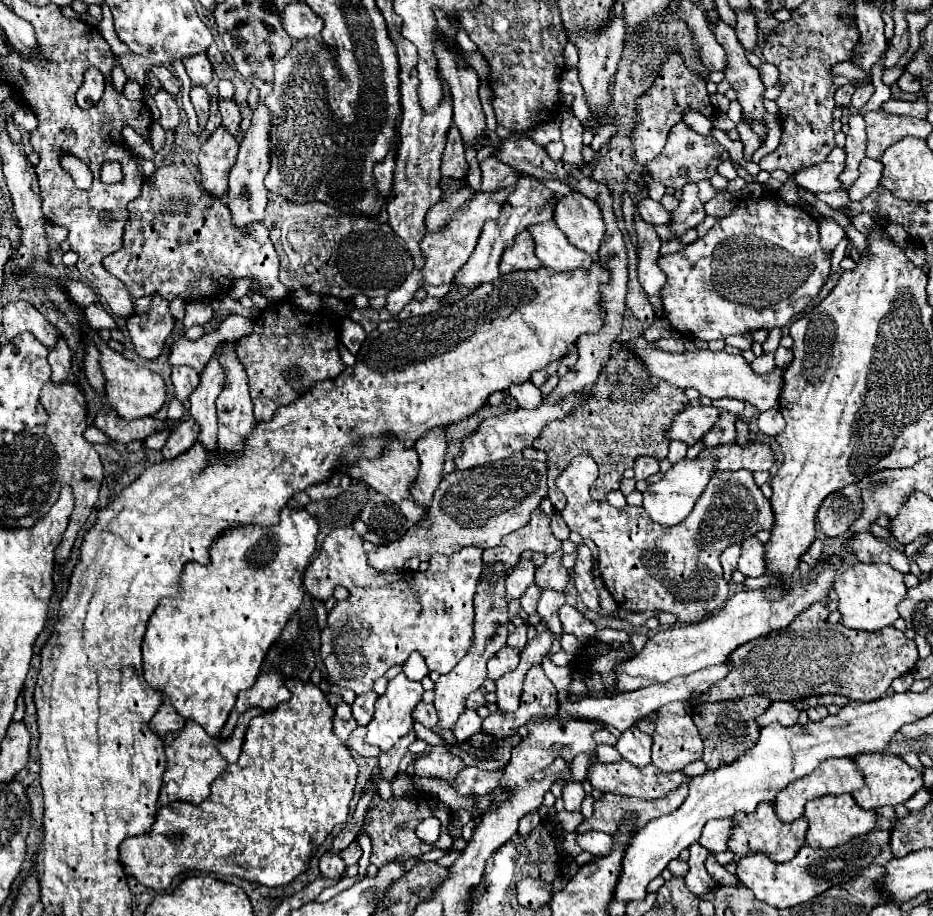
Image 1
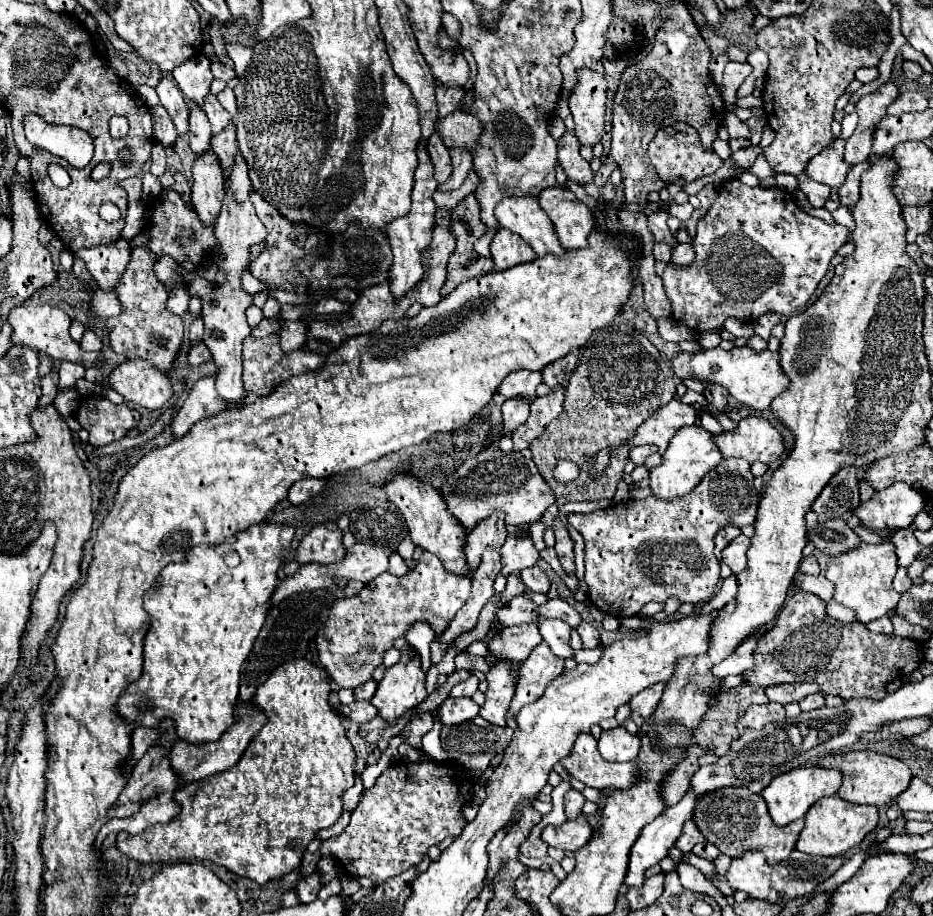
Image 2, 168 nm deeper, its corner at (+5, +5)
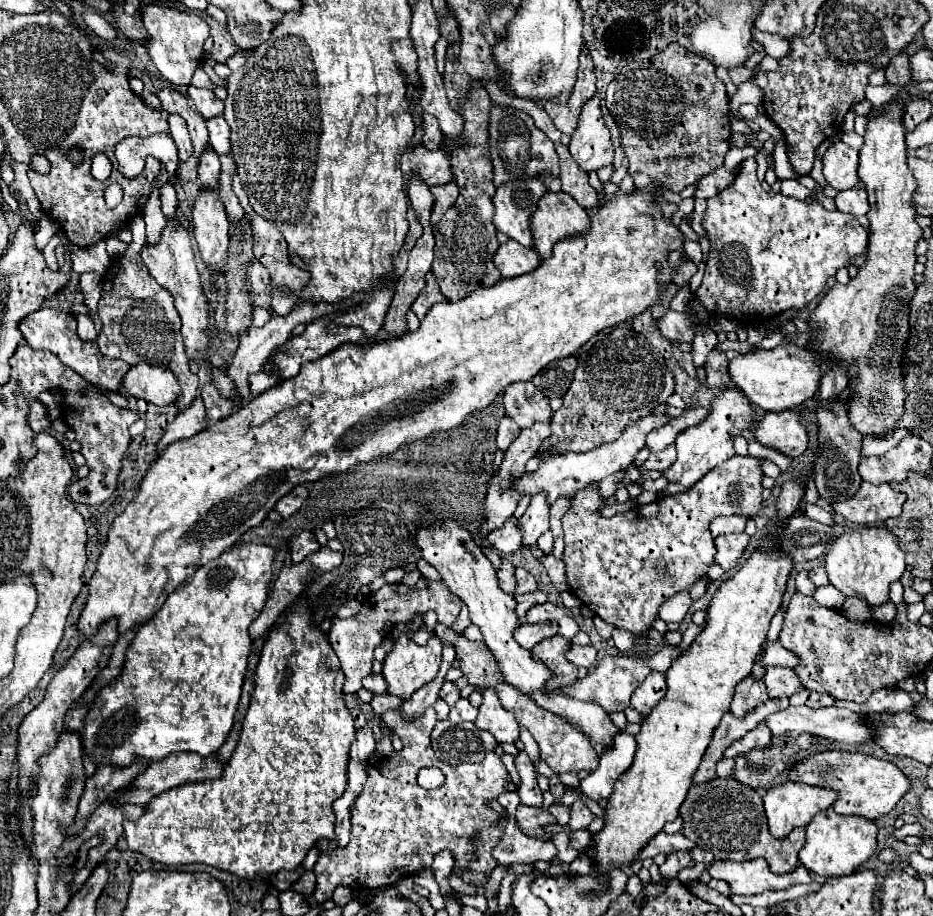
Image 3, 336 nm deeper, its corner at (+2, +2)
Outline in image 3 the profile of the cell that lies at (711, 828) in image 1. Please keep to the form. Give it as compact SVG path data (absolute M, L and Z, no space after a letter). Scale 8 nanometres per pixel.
M659 832L655 838L651 838L649 840L649 844L641 850L641 854L639 854L639 860L645 860L645 858L653 858L655 854L673 854L673 852L677 852L677 850L693 850L695 848L695 844L689 840L689 838L685 838L681 832L677 832L677 834L665 834L665 832Z

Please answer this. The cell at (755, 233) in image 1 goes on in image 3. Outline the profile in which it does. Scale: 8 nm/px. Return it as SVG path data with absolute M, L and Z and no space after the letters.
M755 158L743 162L741 174L717 196L707 200L707 212L703 214L703 228L711 242L705 276L707 280L695 292L695 298L709 314L725 314L743 326L765 322L785 310L803 310L825 286L827 278L835 276L839 268L849 266L849 258L863 254L867 246L867 228L839 210L825 210L819 202L795 200L781 192L767 192L761 188L757 176Z

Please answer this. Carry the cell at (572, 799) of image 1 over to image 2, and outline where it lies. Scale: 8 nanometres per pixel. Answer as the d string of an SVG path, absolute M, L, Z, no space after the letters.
M570 789L570 791L566 793L566 817L568 817L568 819L580 817L580 815L582 815L582 805L584 805L584 803L586 803L584 795L582 795L580 791Z

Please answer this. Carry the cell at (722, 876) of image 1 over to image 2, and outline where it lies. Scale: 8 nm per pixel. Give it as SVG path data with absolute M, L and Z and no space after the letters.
M698 843L698 845L694 845L694 849L692 849L698 857L704 857L704 859L708 859L708 861L712 861L712 859L716 859L718 855L720 855L720 851L712 845L712 843Z

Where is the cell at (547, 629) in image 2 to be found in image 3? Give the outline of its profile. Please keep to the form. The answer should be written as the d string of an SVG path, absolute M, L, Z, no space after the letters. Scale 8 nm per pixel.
M571 644L565 650L565 658L569 662L573 662L575 666L585 666L585 668L593 668L597 662L597 650L593 646L577 646Z

